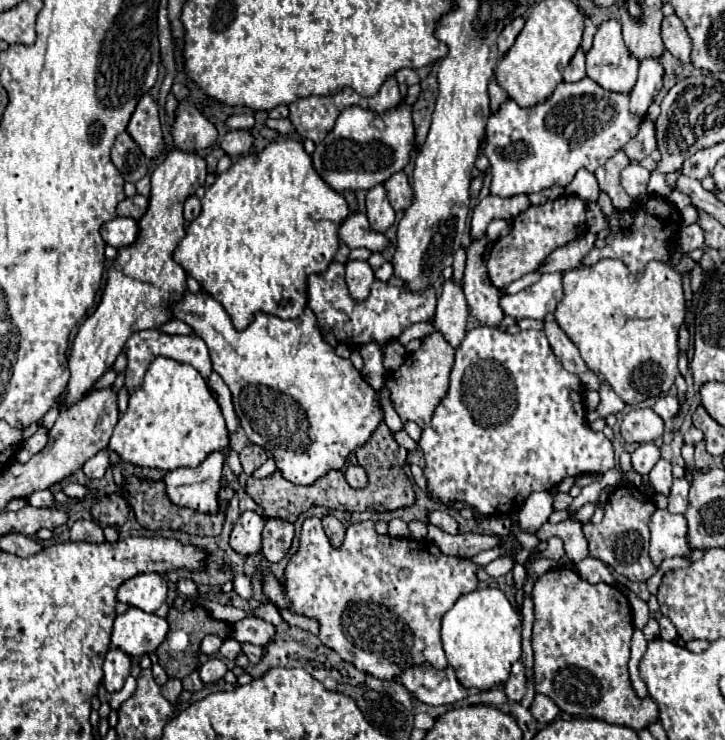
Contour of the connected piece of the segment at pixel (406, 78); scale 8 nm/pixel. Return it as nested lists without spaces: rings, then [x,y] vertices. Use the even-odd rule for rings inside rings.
[[[400,69],[398,73],[396,73],[396,79],[398,79],[398,83],[400,85],[416,85],[420,79],[418,79],[418,75],[412,71],[412,69]]]

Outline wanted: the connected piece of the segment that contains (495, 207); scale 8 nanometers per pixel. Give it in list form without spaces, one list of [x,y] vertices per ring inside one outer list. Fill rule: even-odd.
[[[488,195],[486,199],[482,199],[478,203],[478,207],[474,209],[472,215],[472,239],[482,237],[486,233],[486,227],[490,221],[494,219],[504,219],[508,223],[512,223],[524,209],[530,207],[528,195],[516,195],[516,197],[496,197],[496,195]]]

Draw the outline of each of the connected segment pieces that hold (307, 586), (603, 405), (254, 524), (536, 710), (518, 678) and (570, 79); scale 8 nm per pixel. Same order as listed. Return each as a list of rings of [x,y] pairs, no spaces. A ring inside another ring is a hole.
[[[312,517],[304,521],[300,549],[286,567],[286,595],[290,611],[318,621],[318,639],[334,649],[358,671],[376,679],[394,681],[404,669],[430,663],[434,669],[446,669],[446,655],[440,643],[442,615],[452,609],[456,597],[478,587],[478,565],[468,557],[448,557],[428,539],[394,539],[378,535],[372,521],[354,523],[346,529],[342,545],[336,549],[322,529],[322,521]]]
[[[600,381],[600,405],[594,409],[594,411],[588,411],[588,421],[592,423],[594,419],[598,417],[606,417],[610,413],[618,413],[624,409],[624,401],[614,393],[614,389],[606,383],[606,381]]]
[[[244,511],[230,533],[230,547],[240,555],[258,553],[262,543],[262,529],[264,517],[256,515],[254,511]]]
[[[536,693],[534,703],[530,705],[530,711],[532,711],[532,715],[534,715],[540,723],[552,723],[552,721],[556,721],[556,719],[560,717],[558,705],[556,705],[550,697],[546,697],[546,695],[542,695],[542,693]]]
[[[516,661],[512,665],[512,673],[510,673],[510,679],[506,681],[504,685],[506,689],[506,695],[508,699],[512,701],[520,701],[524,697],[524,691],[526,691],[526,669],[524,669],[524,663],[522,661]]]
[[[578,49],[578,53],[572,57],[568,69],[564,71],[564,81],[566,83],[576,83],[580,79],[586,77],[586,65],[584,65],[584,53],[582,49]]]

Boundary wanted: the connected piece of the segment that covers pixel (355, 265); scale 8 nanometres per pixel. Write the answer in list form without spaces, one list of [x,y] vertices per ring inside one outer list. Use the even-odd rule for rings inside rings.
[[[348,261],[346,263],[346,283],[356,301],[362,301],[370,293],[374,281],[374,271],[368,261]]]

